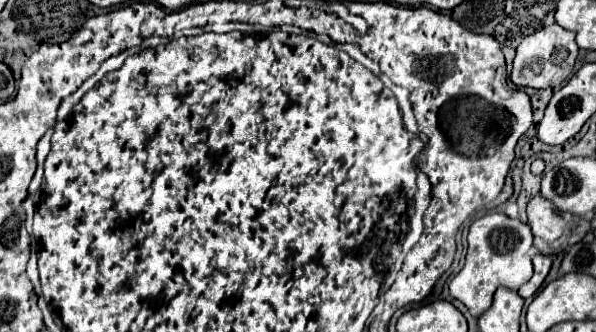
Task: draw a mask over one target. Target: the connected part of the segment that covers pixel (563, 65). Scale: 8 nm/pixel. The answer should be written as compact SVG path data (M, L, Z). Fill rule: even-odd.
M554 23L522 39L522 43L516 49L514 69L510 79L518 87L534 87L534 89L556 87L572 75L572 65L576 63L576 57L578 57L578 45L574 41L574 33Z

